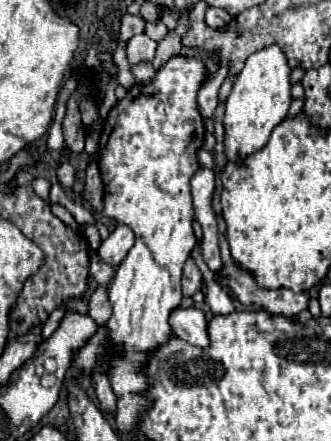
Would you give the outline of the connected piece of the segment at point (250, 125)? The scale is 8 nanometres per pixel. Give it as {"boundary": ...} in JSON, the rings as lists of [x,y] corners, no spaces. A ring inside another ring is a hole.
{"boundary":[[[270,45],[252,53],[246,59],[242,73],[236,77],[226,101],[224,123],[224,155],[228,161],[242,163],[250,153],[256,153],[266,145],[270,133],[280,125],[292,103],[290,97],[290,65],[278,45]]]}

